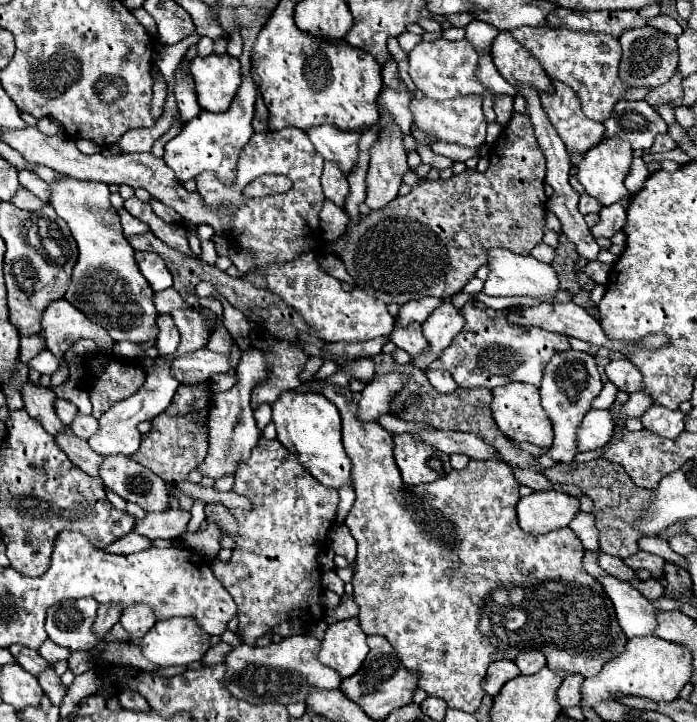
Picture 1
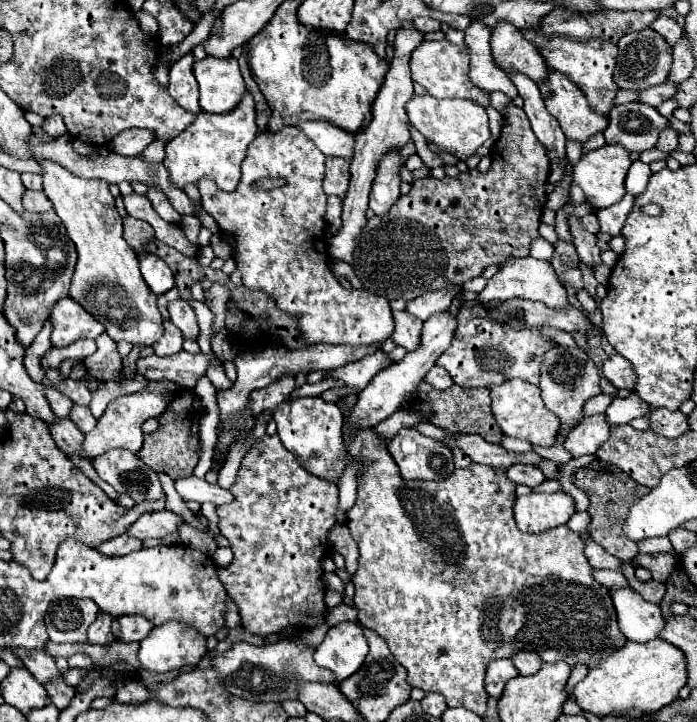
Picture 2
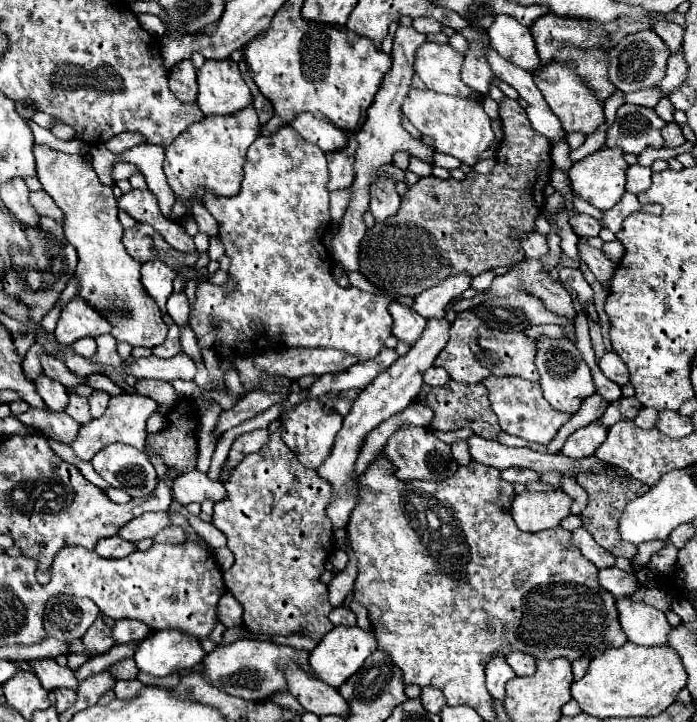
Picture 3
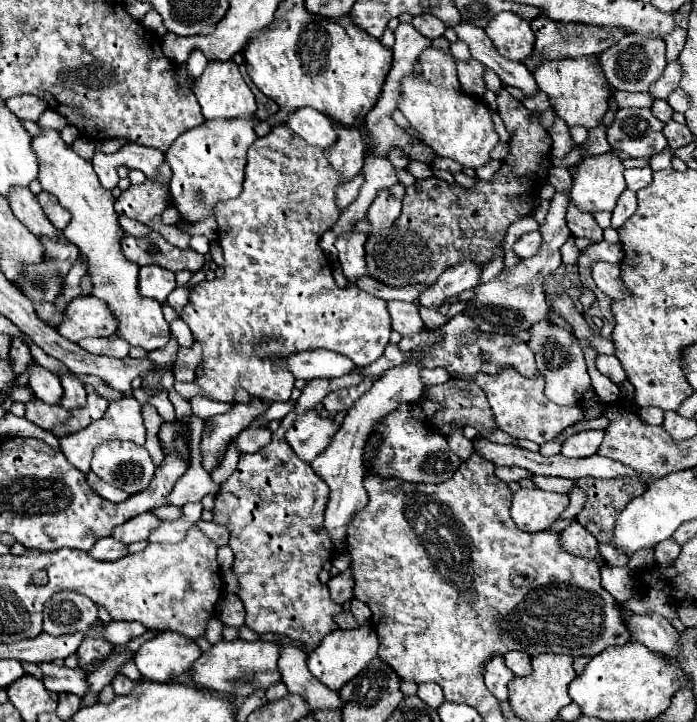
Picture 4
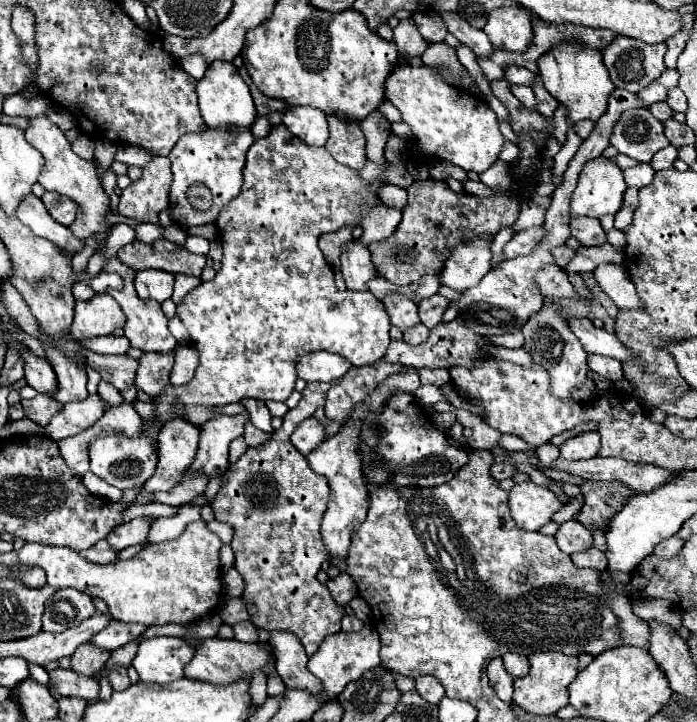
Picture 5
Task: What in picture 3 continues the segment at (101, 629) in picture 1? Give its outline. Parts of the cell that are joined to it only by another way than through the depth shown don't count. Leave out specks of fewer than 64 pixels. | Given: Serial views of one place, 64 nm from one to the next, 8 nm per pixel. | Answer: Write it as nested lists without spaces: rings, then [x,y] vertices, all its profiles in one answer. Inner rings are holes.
[[[98,618],[90,628],[88,632],[84,634],[82,638],[82,644],[86,648],[86,654],[92,658],[92,656],[98,656],[98,654],[106,654],[112,646],[114,646],[114,638],[110,634],[110,628],[102,622],[102,618]]]

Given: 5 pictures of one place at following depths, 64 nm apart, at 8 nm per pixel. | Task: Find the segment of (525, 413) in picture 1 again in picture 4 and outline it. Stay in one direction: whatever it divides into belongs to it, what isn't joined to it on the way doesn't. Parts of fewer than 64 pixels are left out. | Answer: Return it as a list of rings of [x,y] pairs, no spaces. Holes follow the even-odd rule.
[[[506,366],[498,374],[482,374],[480,372],[474,376],[458,376],[458,380],[472,382],[482,388],[482,392],[486,394],[488,404],[494,412],[496,428],[504,430],[512,438],[526,438],[540,446],[544,442],[554,440],[566,426],[572,426],[586,416],[584,408],[580,408],[580,406],[558,406],[558,404],[550,402],[544,394],[546,382],[540,372],[536,372],[532,378],[528,378],[528,376],[522,376],[516,368]]]

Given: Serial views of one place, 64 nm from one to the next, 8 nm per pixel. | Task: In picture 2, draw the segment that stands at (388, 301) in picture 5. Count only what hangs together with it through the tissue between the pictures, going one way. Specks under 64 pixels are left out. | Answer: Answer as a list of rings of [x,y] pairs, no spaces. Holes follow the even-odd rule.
[[[392,310],[392,314],[394,314],[394,322],[396,322],[392,340],[398,346],[404,346],[406,350],[416,350],[424,322],[420,318],[414,318],[410,312],[406,314],[406,310]]]

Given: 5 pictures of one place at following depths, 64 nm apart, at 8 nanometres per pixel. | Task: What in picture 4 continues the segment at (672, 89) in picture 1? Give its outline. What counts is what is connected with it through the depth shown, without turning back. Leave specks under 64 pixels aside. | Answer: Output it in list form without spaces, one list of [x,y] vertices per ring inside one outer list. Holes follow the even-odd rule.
[[[614,90],[612,98],[616,104],[616,110],[620,110],[620,108],[650,108],[652,106],[652,98],[646,92],[632,94],[632,92]]]

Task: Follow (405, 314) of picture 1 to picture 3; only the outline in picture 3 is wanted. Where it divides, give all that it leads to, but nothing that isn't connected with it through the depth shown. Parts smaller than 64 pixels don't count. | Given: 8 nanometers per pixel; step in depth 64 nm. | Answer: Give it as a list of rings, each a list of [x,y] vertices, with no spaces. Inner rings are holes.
[[[458,272],[448,276],[446,280],[438,282],[436,286],[424,290],[422,294],[416,296],[412,308],[424,316],[424,318],[440,318],[444,316],[444,308],[456,298],[460,296],[466,288],[470,288],[472,284],[472,276],[466,272]]]

